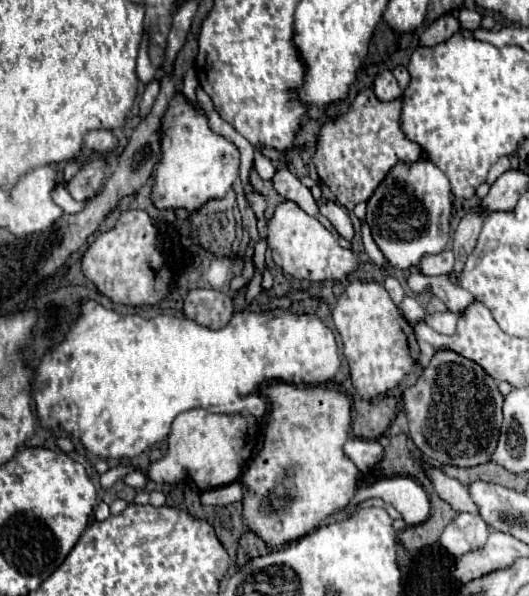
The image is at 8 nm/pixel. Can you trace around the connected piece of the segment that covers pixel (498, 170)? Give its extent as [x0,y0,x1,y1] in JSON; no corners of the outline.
[487,157,509,185]

